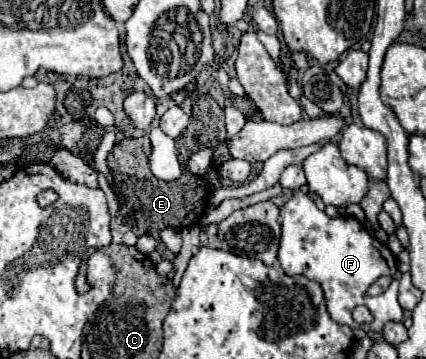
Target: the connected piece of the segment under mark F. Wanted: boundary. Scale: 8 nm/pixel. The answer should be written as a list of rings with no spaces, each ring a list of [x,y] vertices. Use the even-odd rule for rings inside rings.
[[[298,191],[282,207],[282,237],[278,249],[278,261],[286,275],[306,275],[322,285],[328,313],[336,323],[358,329],[358,323],[352,319],[352,311],[358,305],[366,305],[374,315],[374,321],[366,327],[368,331],[382,331],[388,321],[402,321],[402,307],[398,303],[398,279],[396,279],[396,257],[392,251],[370,237],[364,225],[350,215],[328,217],[320,211],[314,201]],[[382,275],[392,277],[392,285],[376,297],[370,297],[368,287]]]

